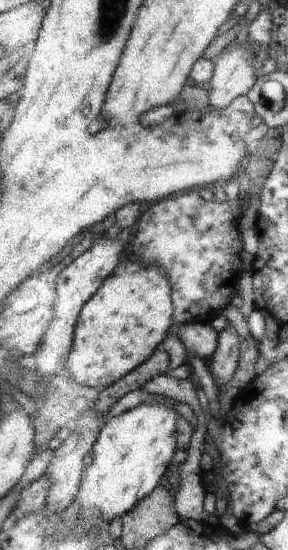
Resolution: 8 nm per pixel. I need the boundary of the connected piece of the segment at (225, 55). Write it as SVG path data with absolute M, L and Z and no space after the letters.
M233 40L227 45L221 52L220 56L215 57L215 73L213 73L213 79L208 84L209 104L214 107L225 109L229 105L235 103L235 99L239 96L244 96L255 87L258 78L256 75L256 69L251 65L251 55L255 54L253 45L249 42L246 45L239 45L237 41Z

